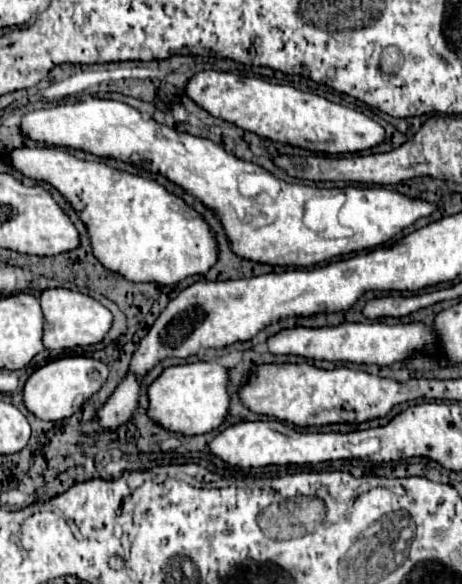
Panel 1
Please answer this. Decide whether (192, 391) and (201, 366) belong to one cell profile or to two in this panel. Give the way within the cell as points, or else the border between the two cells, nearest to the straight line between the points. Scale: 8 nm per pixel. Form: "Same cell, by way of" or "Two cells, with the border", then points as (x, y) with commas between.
Same cell, by way of (194, 388)

